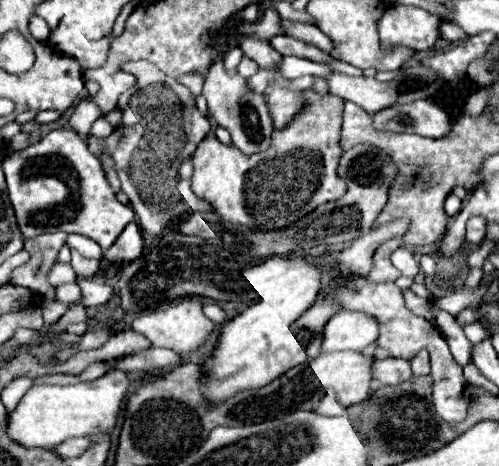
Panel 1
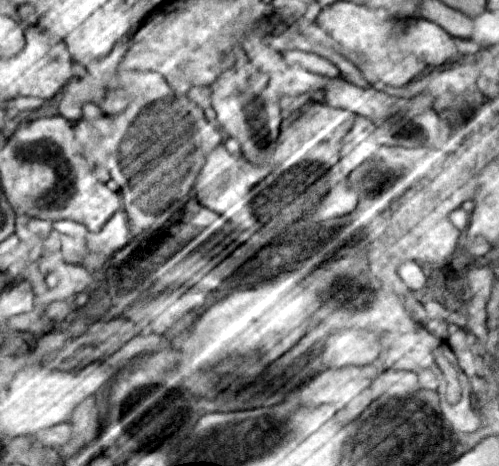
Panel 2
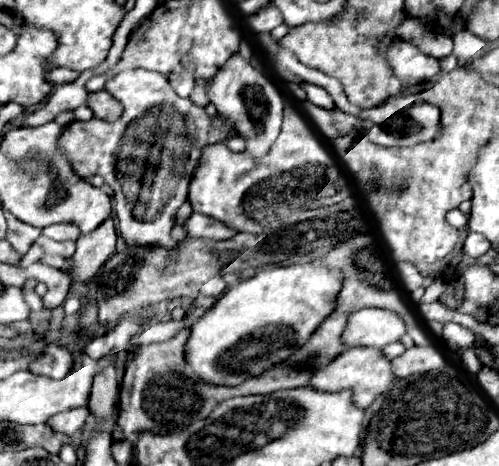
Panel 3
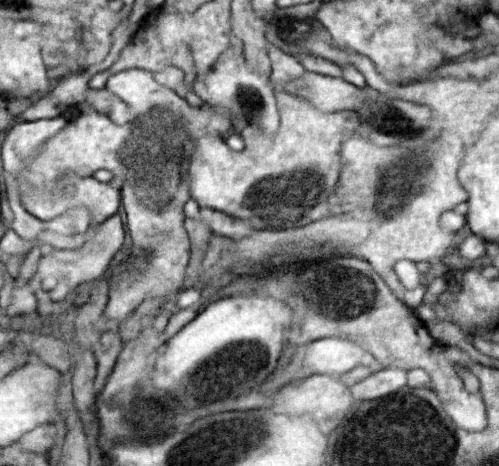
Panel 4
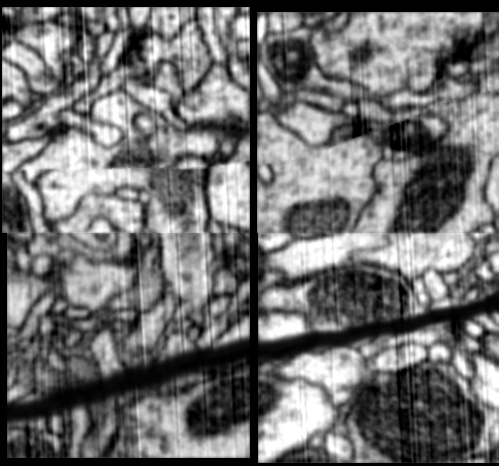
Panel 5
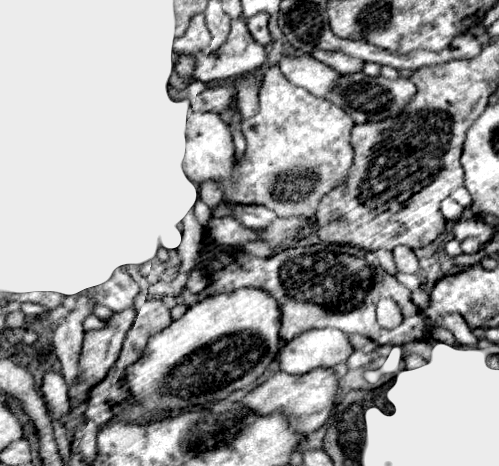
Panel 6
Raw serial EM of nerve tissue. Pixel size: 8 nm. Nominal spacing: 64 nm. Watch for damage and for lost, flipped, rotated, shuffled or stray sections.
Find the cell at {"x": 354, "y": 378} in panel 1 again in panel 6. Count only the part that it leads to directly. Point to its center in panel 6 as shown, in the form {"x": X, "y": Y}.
{"x": 311, "y": 398}

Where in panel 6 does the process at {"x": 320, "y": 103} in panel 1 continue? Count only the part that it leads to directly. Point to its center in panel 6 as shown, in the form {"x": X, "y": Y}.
{"x": 299, "y": 148}

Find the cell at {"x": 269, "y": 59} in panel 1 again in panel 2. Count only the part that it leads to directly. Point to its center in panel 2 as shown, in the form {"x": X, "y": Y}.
{"x": 266, "y": 60}

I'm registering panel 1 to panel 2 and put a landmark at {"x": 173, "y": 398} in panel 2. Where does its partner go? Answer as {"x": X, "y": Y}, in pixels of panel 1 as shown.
{"x": 183, "y": 412}

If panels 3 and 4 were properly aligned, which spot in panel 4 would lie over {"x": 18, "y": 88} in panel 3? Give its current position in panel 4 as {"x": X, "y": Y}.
{"x": 26, "y": 82}

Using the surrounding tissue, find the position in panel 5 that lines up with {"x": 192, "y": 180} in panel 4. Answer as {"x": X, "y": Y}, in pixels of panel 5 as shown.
{"x": 217, "y": 202}

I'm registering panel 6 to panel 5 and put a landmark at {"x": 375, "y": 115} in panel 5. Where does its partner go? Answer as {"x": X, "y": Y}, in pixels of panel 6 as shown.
{"x": 389, "y": 75}

